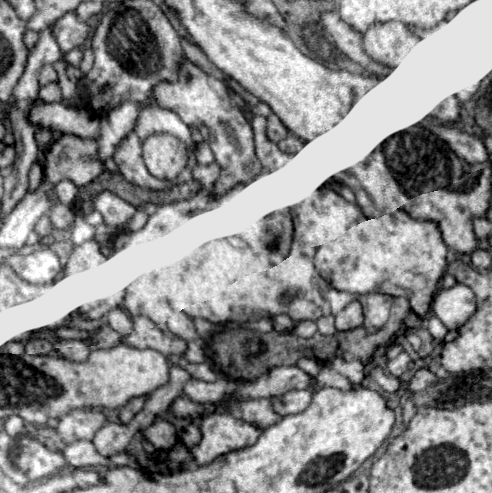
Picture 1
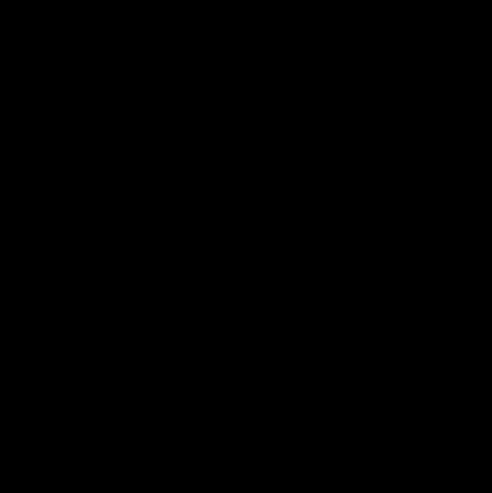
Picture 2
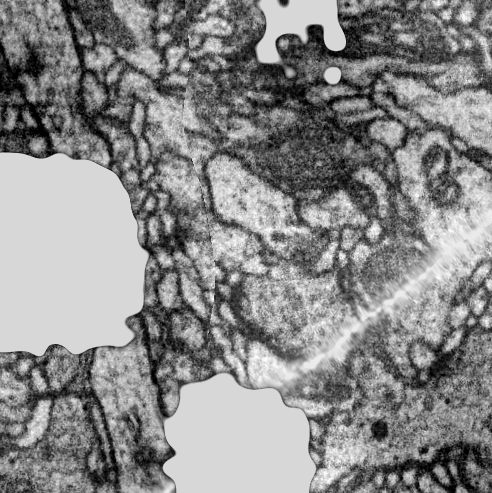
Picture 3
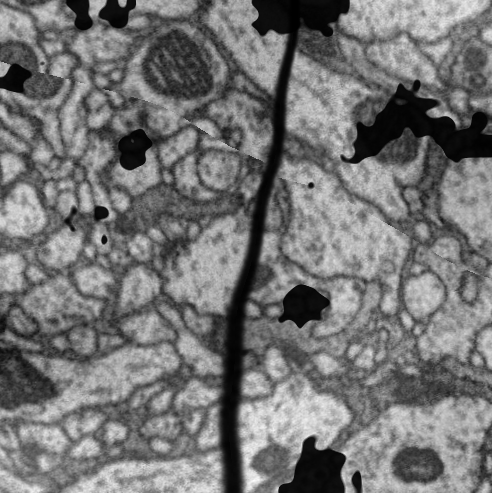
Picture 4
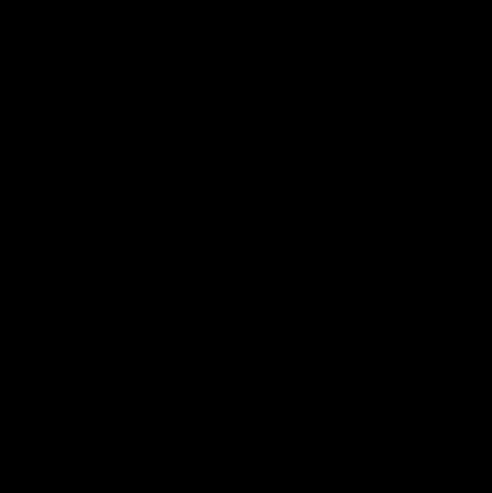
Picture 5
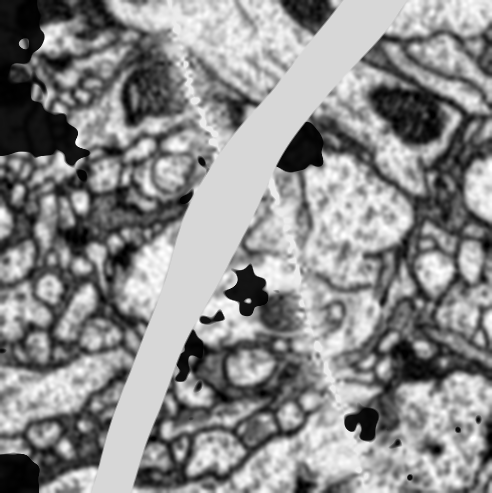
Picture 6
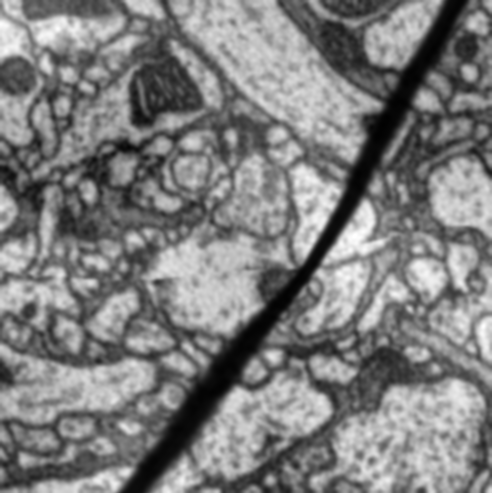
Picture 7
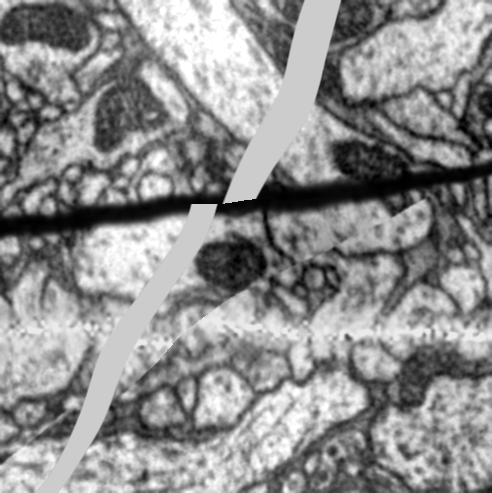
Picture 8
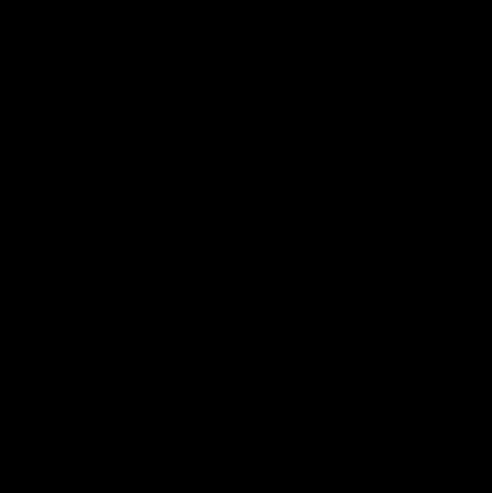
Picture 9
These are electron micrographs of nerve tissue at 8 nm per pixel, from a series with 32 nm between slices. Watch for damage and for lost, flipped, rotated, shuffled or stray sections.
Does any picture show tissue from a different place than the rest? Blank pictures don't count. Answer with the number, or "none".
3

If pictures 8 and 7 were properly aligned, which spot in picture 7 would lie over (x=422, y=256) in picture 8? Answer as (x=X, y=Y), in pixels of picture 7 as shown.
(x=390, y=252)

